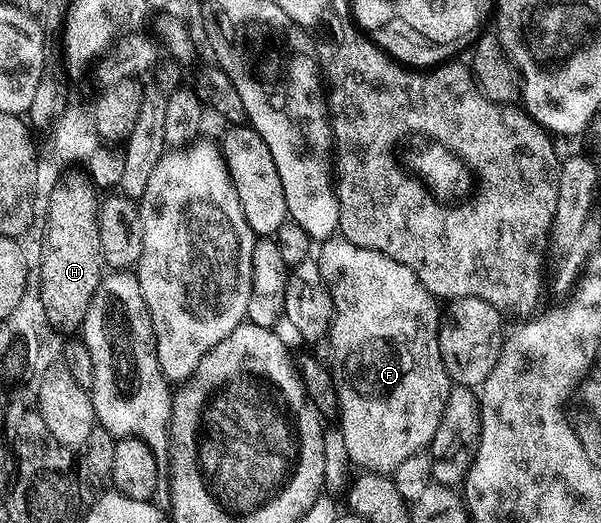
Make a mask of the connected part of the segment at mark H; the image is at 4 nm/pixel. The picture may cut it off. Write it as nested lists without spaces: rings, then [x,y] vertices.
[[[84,173],[65,174],[53,187],[56,188],[48,195],[48,232],[40,251],[38,274],[46,321],[50,321],[61,336],[68,337],[83,328],[90,301],[106,274],[102,241],[98,241],[101,200],[96,199],[98,189]]]

